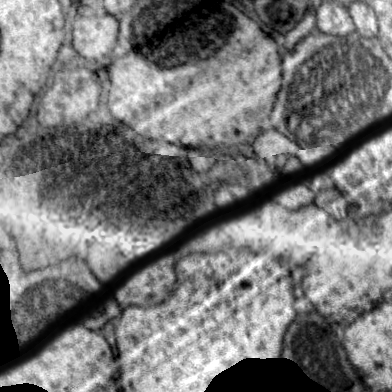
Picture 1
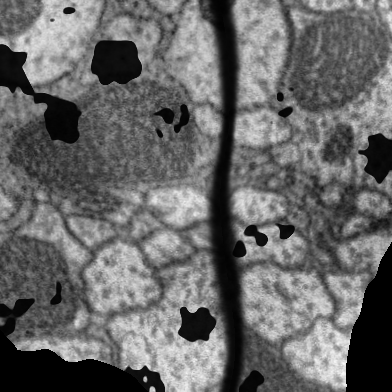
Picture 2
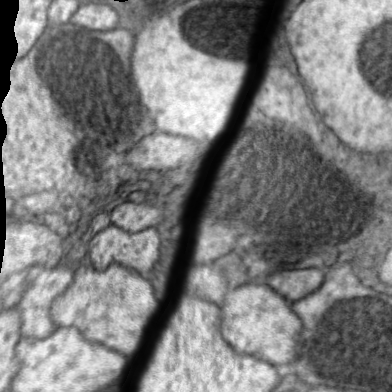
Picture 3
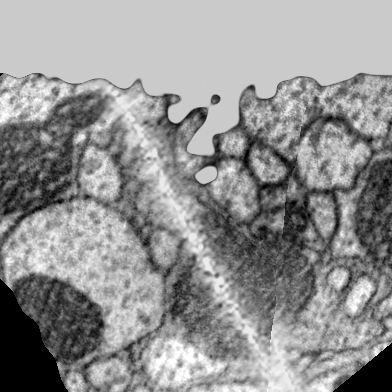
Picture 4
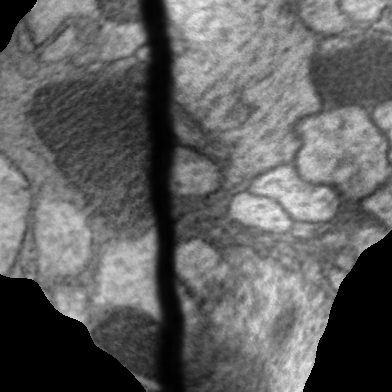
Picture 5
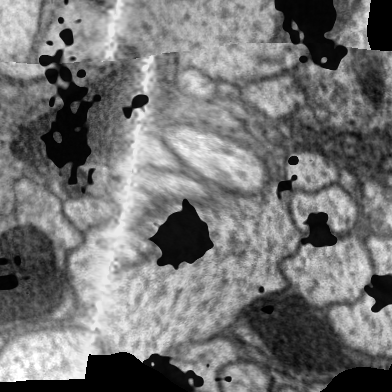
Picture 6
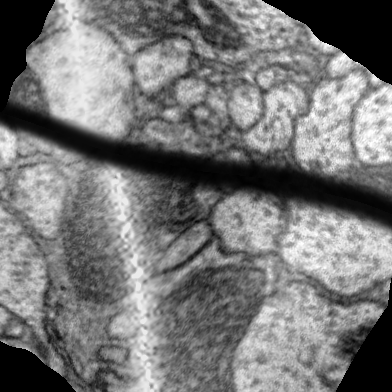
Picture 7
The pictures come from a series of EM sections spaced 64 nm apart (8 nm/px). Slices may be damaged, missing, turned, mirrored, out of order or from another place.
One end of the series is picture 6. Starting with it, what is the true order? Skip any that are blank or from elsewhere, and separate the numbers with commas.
6, 5, 2, 3, 4, 7, 1

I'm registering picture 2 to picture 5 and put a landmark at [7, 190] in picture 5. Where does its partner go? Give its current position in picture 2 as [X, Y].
[60, 51]

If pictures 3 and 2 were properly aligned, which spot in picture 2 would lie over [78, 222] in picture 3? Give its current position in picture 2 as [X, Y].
[329, 223]

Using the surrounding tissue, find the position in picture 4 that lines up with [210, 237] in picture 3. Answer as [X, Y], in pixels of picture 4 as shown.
[239, 207]

